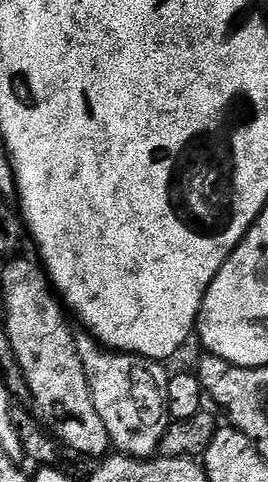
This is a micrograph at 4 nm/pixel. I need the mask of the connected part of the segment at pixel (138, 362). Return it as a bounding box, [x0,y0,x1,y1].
[76,331,171,459]

